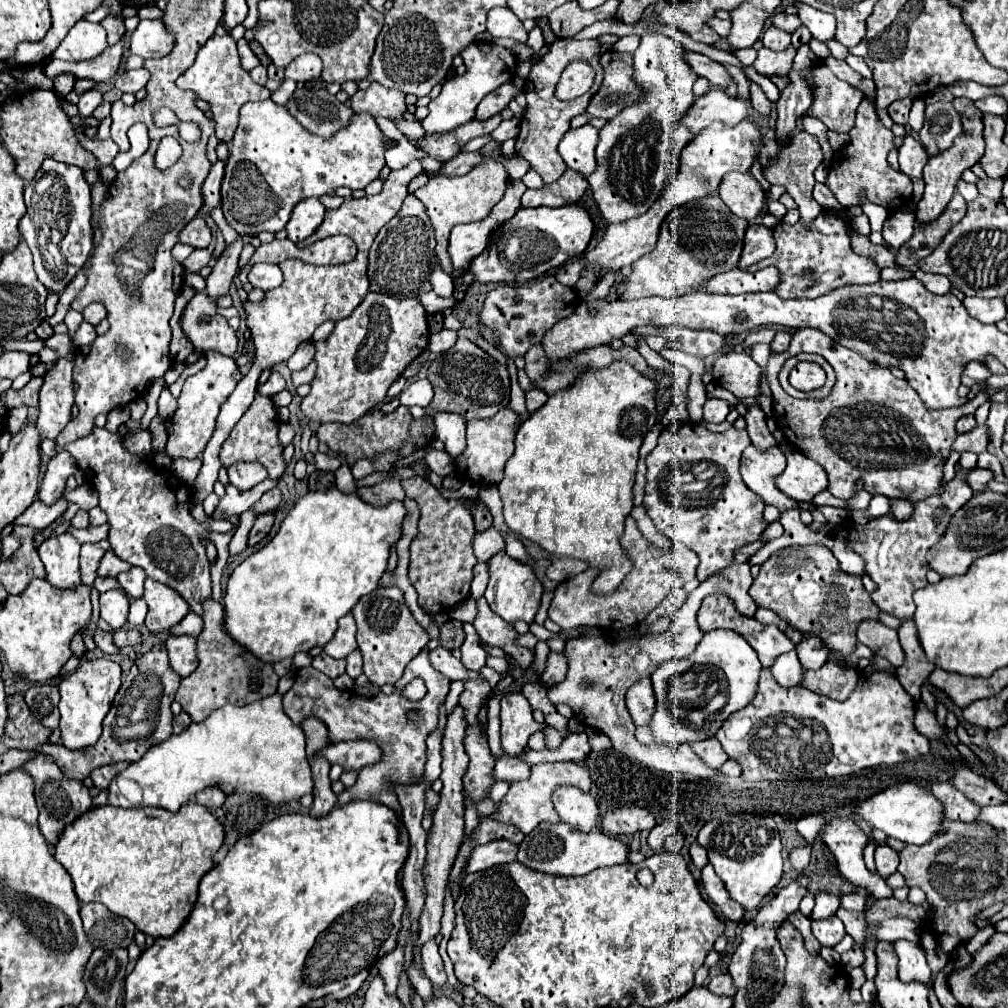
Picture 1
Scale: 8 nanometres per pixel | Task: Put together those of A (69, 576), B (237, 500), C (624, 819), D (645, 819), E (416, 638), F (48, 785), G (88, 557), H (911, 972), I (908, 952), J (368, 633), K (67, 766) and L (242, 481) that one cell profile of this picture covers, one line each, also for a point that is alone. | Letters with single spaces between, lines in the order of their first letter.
A
B
C D
E J
F
G
H I
K
L

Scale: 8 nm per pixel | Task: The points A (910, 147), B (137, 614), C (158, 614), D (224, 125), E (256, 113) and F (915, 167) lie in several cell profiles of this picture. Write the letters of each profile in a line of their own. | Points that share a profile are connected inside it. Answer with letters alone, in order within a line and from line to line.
A F
B
C
D
E

